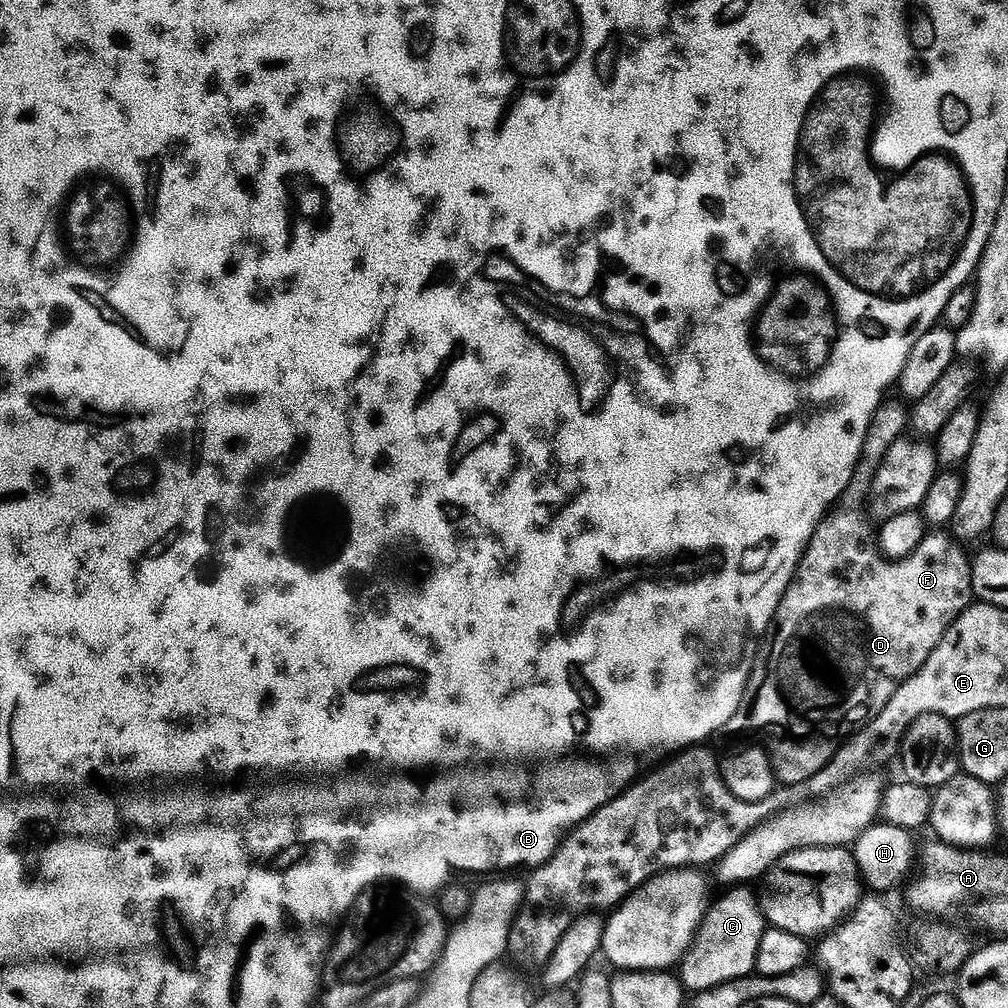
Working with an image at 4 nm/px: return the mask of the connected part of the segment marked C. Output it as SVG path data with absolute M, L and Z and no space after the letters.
M748 886L733 888L736 889L726 893L713 908L711 905L705 911L692 943L679 961L679 979L685 989L693 988L693 993L704 992L756 972L758 946L762 946L766 921L760 910L757 893L752 893Z

